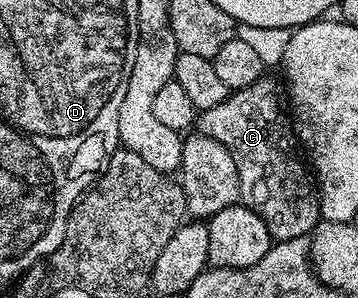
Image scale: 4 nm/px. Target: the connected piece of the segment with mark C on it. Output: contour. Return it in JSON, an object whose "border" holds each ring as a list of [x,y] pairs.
{"border":[[[259,77],[250,83],[250,87],[229,92],[228,97],[218,103],[218,107],[199,110],[194,122],[199,132],[228,148],[238,167],[238,173],[248,173],[248,181],[264,181],[264,177],[268,177],[276,165],[284,165],[284,161],[288,161],[288,157],[292,157],[293,151],[298,148],[289,118],[286,113],[284,118],[284,113],[280,110],[281,90],[280,93],[276,90],[270,77]]]}

